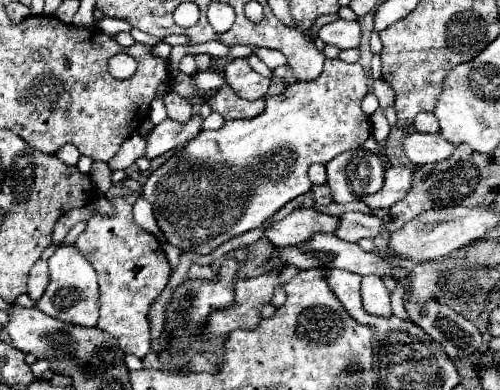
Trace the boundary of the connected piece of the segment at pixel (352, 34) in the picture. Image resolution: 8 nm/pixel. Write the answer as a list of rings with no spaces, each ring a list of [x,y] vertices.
[[[337,20],[331,24],[325,24],[319,30],[319,38],[325,44],[337,46],[341,50],[345,48],[357,48],[361,42],[361,26],[359,22],[347,22],[347,20]]]

